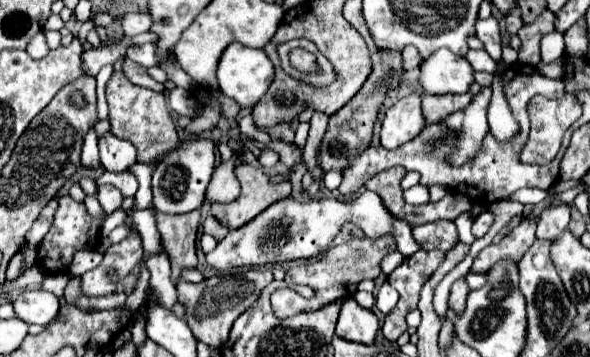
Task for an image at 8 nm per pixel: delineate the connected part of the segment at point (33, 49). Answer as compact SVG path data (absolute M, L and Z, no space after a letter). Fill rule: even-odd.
M43 30L33 36L27 45L26 51L35 60L39 60L49 53L50 49L46 43Z

